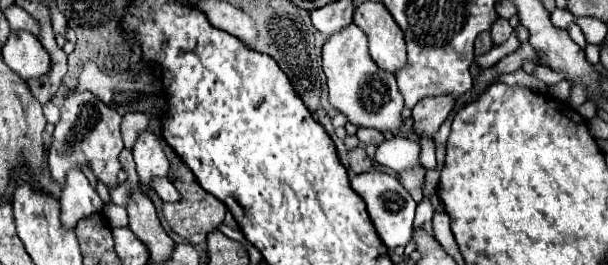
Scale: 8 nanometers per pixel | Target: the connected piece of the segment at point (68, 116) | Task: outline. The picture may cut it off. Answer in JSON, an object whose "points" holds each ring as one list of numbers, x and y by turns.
{"points":[[78,93,78,97,66,97,60,105,60,121,54,129,54,139,48,149,48,167,52,179,62,187,70,169,88,165,92,173,102,181,108,189,118,185,118,171,122,169,118,155,124,149,120,137,120,123,122,115,114,113,108,105,102,105,98,97,90,93]]}

